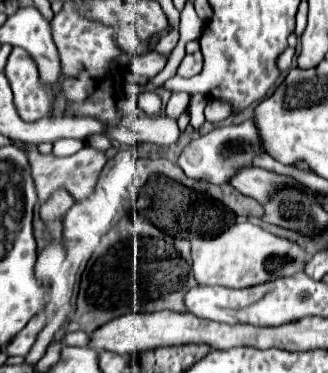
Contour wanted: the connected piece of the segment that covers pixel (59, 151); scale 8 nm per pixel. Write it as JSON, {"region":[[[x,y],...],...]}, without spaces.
{"region":[[[56,140],[52,154],[54,156],[70,156],[70,154],[78,152],[82,146],[84,146],[82,140]]]}

